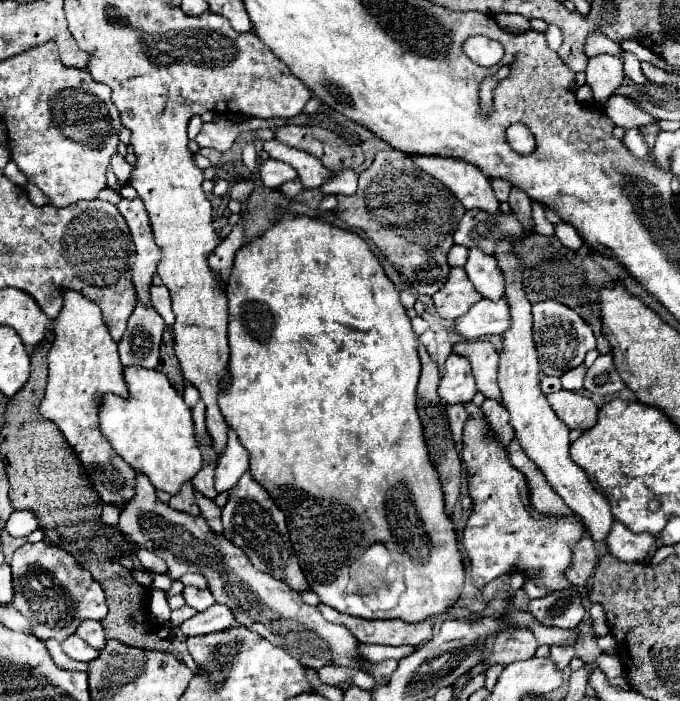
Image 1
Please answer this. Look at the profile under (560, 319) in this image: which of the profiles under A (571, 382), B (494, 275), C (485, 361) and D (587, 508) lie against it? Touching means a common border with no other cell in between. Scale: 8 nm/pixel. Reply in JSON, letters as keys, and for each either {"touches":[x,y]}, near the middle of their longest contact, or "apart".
{"A":{"touches":[571,368]},"B":"apart","C":"apart","D":{"touches":[534,341]}}

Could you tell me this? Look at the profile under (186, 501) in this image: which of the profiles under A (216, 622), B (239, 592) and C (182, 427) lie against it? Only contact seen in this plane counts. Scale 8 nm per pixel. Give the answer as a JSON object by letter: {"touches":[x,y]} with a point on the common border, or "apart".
{"A":"apart","B":{"touches":[181,510]},"C":{"touches":[181,486]}}

